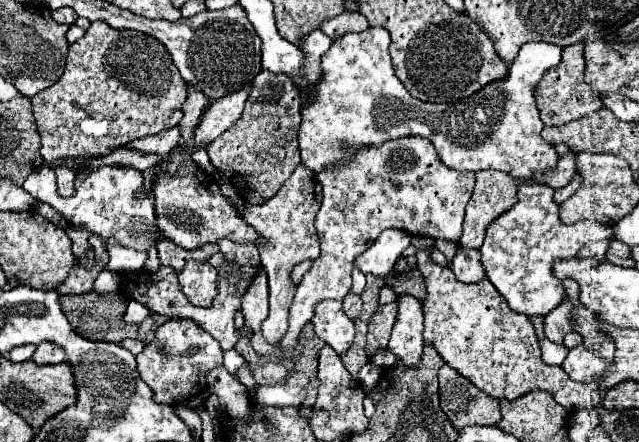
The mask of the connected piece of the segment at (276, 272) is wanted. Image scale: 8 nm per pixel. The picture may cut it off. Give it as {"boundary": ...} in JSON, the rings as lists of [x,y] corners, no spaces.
{"boundary":[[[297,167],[293,175],[283,183],[283,187],[275,193],[275,197],[263,201],[263,203],[243,203],[243,217],[259,235],[267,239],[267,245],[259,245],[259,255],[263,269],[269,277],[269,317],[263,321],[263,337],[269,345],[279,343],[279,339],[287,331],[287,311],[291,307],[295,285],[289,277],[293,265],[315,259],[319,255],[319,237],[315,231],[315,217],[321,205],[321,187],[313,171],[307,171],[305,167]]]}

